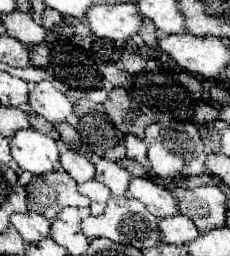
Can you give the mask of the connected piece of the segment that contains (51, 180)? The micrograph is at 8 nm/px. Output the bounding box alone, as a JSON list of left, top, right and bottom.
[25,170,89,220]

